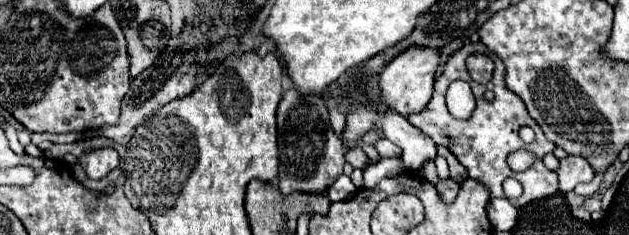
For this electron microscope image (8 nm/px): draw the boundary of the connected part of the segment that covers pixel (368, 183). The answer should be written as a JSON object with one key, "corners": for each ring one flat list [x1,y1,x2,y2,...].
{"corners":[[381,159,377,163,371,163,369,167,363,169,363,187,371,189,375,187,381,179,385,177,395,177,403,173,403,163,401,159]]}

